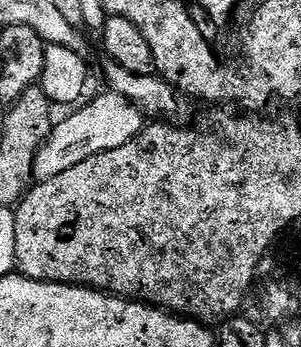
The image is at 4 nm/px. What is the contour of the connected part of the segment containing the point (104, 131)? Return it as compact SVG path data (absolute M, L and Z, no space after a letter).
M112 91L104 92L90 105L82 104L73 111L78 113L73 113L62 121L60 118L54 124L45 145L37 152L33 176L38 182L55 179L57 175L63 175L63 171L71 171L71 167L76 167L103 151L115 151L115 147L123 147L141 134L147 124L146 114L123 95Z

